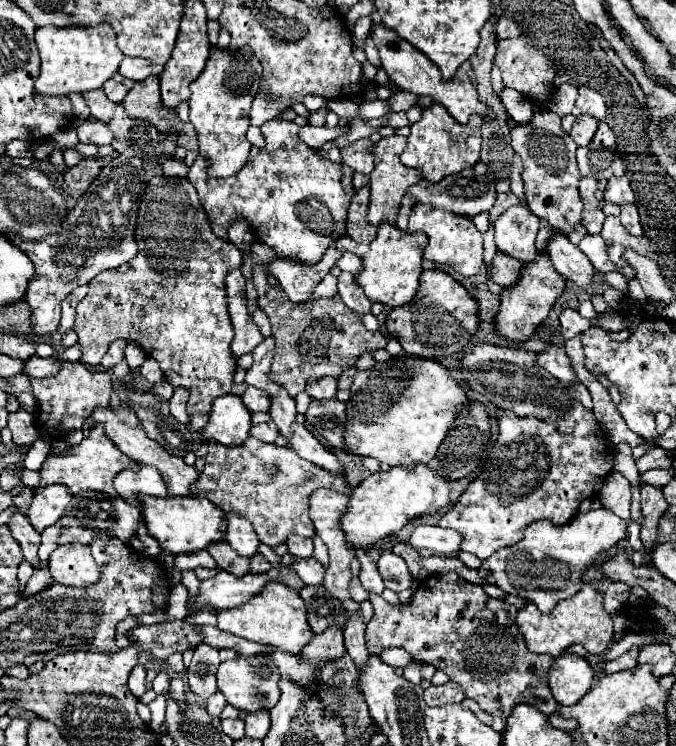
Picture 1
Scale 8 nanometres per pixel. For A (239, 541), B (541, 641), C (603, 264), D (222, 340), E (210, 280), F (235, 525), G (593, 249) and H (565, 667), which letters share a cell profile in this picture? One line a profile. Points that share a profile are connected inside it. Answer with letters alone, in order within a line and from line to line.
A F
B
C G
D E
H

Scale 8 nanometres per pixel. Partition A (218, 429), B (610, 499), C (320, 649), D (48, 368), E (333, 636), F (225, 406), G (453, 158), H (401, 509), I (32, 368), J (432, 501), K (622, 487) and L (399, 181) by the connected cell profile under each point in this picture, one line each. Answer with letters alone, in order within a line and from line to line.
A F
B K
C E
D I
G
H J
L

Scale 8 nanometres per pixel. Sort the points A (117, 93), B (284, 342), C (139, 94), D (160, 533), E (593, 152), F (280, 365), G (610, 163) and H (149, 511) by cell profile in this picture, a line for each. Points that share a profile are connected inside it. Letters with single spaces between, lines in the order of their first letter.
A
B F
C
D H
E G

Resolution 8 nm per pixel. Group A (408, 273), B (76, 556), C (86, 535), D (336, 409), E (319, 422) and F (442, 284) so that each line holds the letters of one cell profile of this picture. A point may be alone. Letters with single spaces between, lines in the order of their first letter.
A
B
C
D E
F

